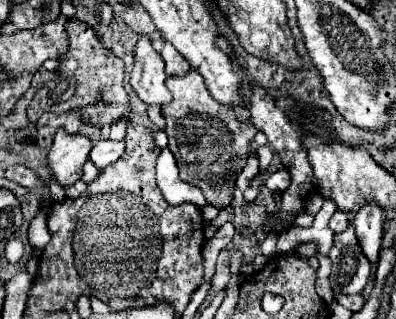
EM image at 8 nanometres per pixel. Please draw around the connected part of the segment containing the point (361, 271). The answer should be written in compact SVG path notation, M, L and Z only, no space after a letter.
M352 225L344 233L334 237L330 259L332 259L330 285L332 285L334 295L336 293L344 293L344 295L360 293L370 277L372 265L360 251Z

